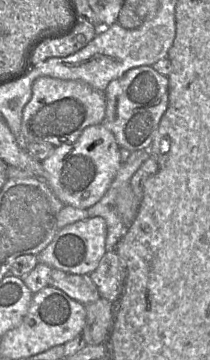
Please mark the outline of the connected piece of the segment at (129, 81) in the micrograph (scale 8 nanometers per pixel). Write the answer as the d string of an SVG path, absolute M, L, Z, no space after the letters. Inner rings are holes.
M152 66L128 70L112 80L106 90L106 114L102 124L115 136L118 145L129 151L149 150L160 120L169 105L169 79Z

